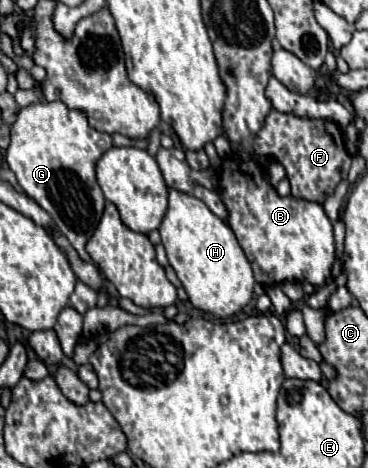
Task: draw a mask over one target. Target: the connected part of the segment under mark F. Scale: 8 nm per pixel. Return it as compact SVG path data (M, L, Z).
M272 110L266 124L254 138L254 152L260 156L274 156L284 168L292 184L292 196L322 202L334 192L338 182L350 168L350 154L344 144L344 134L334 122L294 118Z

